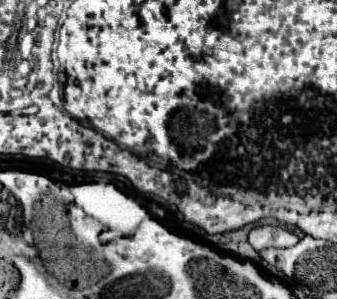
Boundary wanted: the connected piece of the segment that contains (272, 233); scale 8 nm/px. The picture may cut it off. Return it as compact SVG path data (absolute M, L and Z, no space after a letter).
M256 226L250 230L248 234L248 242L256 248L256 250L264 250L264 248L290 248L298 242L300 238L280 226Z

